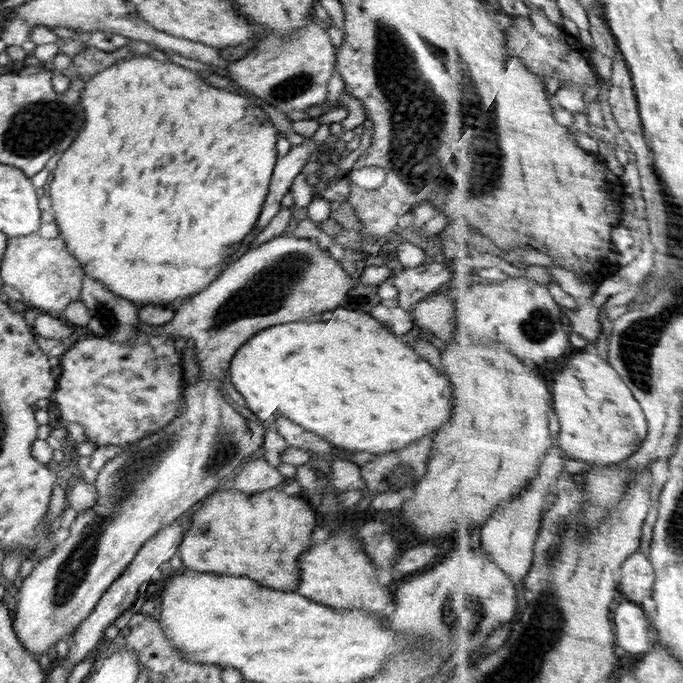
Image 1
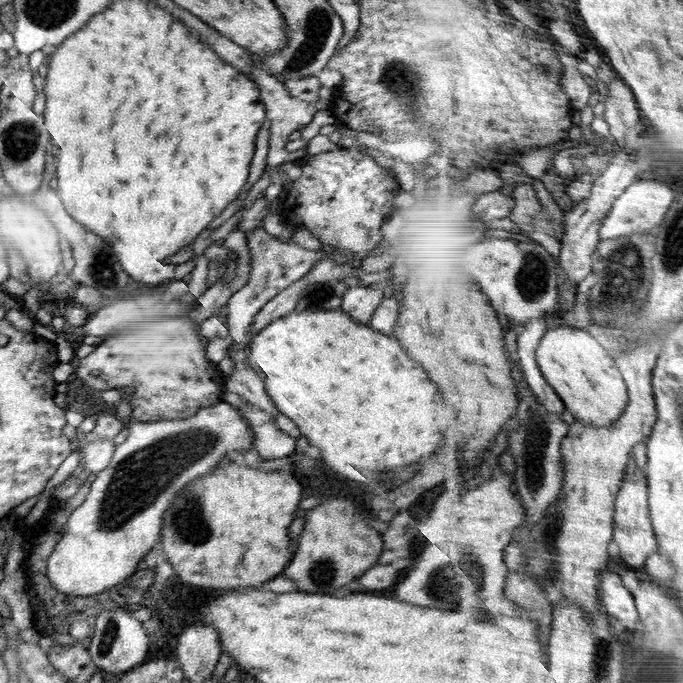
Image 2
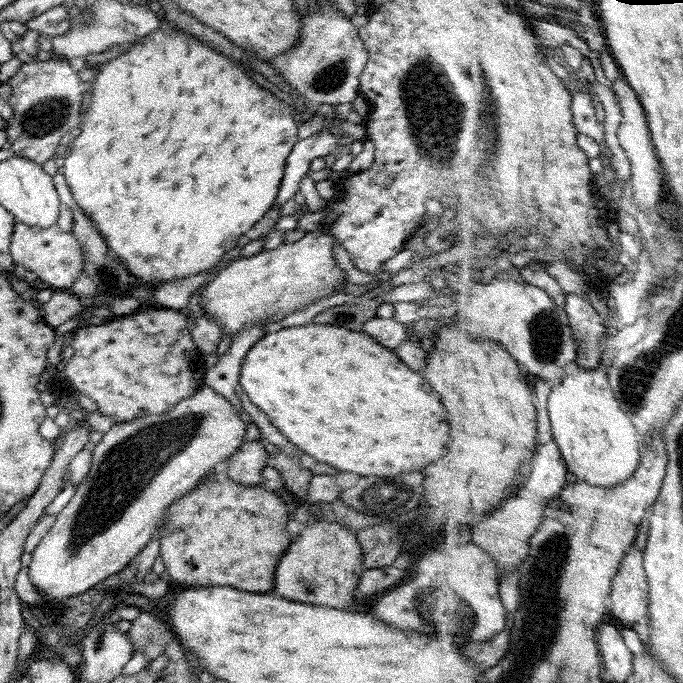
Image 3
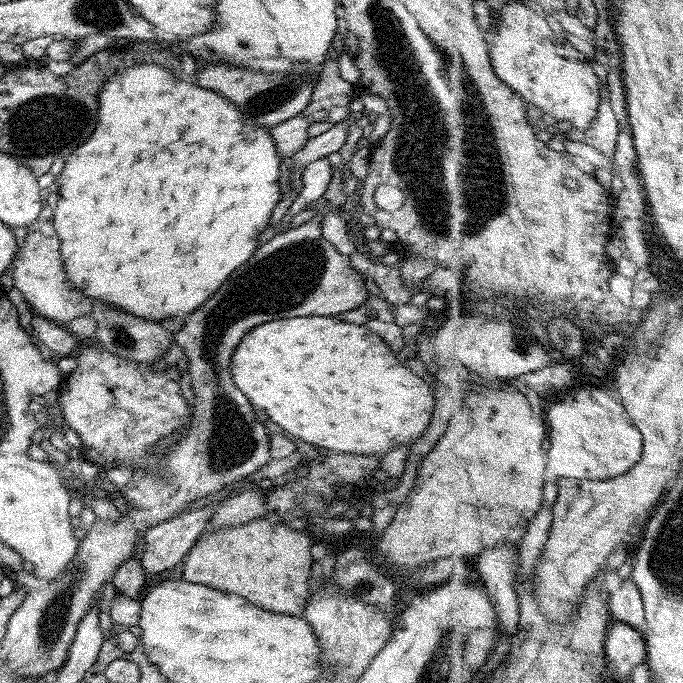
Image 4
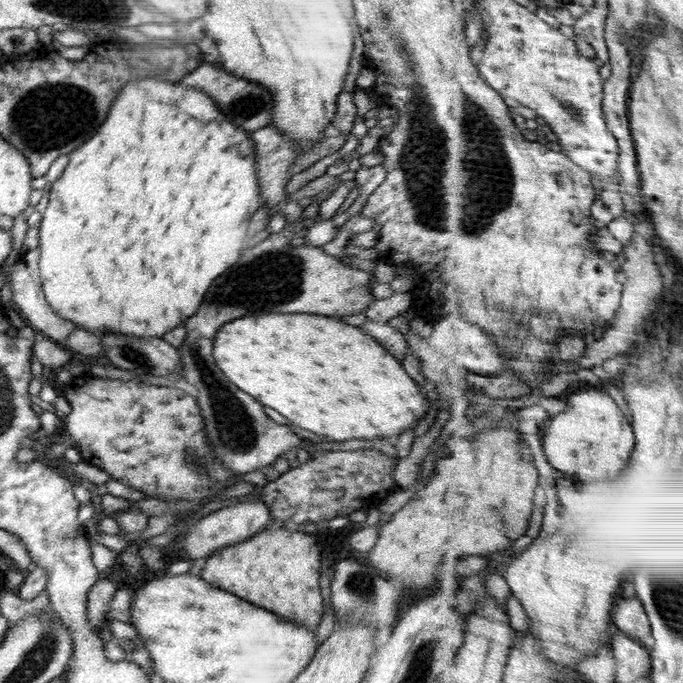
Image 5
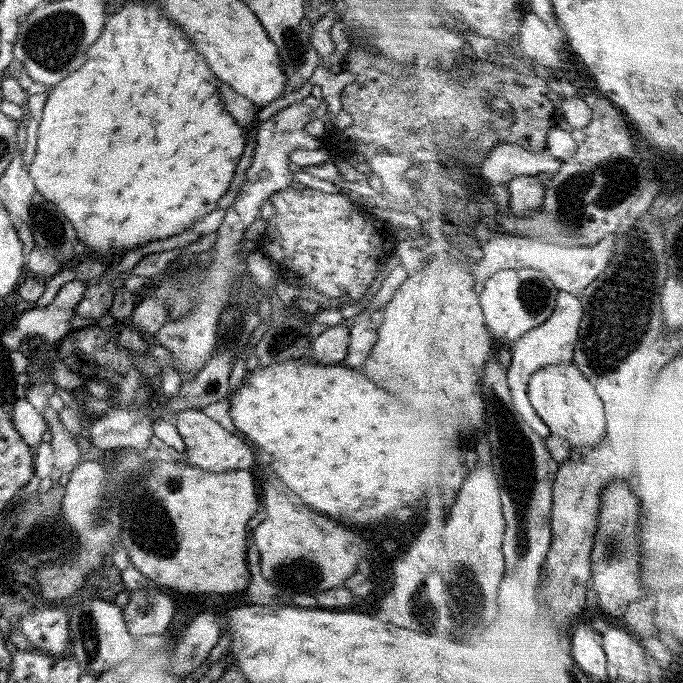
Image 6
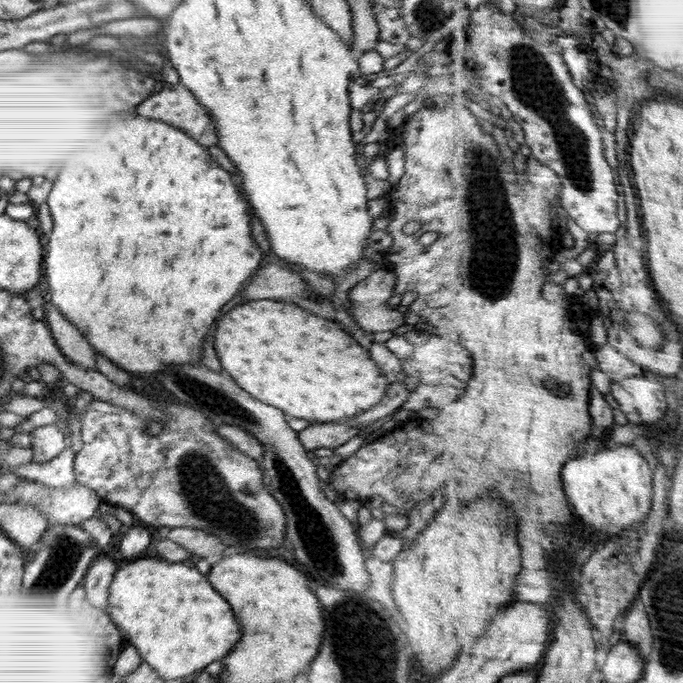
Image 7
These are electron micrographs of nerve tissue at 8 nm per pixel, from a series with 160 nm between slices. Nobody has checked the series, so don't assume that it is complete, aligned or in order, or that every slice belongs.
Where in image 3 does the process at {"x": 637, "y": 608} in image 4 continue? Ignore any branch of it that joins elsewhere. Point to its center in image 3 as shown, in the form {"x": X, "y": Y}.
{"x": 632, "y": 595}

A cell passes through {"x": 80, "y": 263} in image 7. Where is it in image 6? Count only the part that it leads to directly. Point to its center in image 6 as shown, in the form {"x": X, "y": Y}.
{"x": 134, "y": 140}

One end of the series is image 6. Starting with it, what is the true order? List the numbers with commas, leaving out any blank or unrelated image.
6, 2, 3, 1, 4, 5, 7

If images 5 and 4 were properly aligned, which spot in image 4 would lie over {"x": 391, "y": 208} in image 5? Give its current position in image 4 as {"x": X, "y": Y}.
{"x": 398, "y": 211}

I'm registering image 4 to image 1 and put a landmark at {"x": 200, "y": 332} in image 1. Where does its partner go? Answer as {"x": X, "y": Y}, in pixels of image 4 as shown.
{"x": 204, "y": 330}

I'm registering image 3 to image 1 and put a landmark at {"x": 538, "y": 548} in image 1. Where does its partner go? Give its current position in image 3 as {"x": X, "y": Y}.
{"x": 525, "y": 575}

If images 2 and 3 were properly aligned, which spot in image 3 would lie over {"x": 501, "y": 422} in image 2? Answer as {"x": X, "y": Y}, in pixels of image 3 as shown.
{"x": 508, "y": 453}

